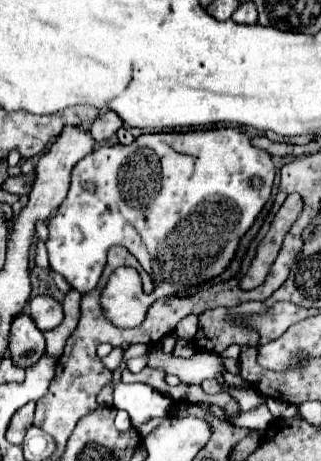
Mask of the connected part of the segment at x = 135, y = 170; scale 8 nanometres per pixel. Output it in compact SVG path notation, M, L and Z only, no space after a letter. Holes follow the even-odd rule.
M231 127L193 133L147 133L137 137L131 145L119 143L101 147L73 167L69 195L47 223L51 269L65 277L65 281L79 293L89 293L97 287L103 275L107 251L111 245L121 245L129 249L151 275L155 285L153 295L157 295L157 299L185 295L199 283L219 277L229 267L239 241L269 201L273 179L275 167L271 155L253 147L247 135ZM253 175L263 177L261 191L249 185Z

